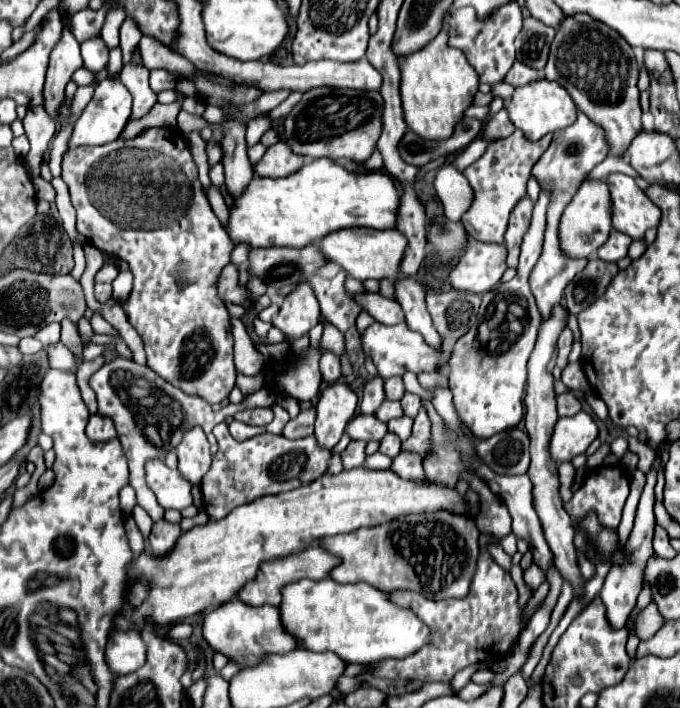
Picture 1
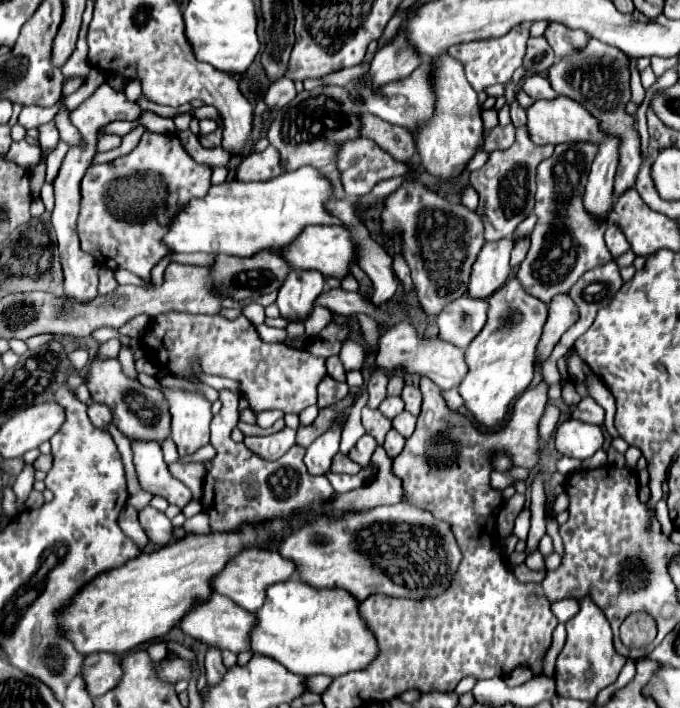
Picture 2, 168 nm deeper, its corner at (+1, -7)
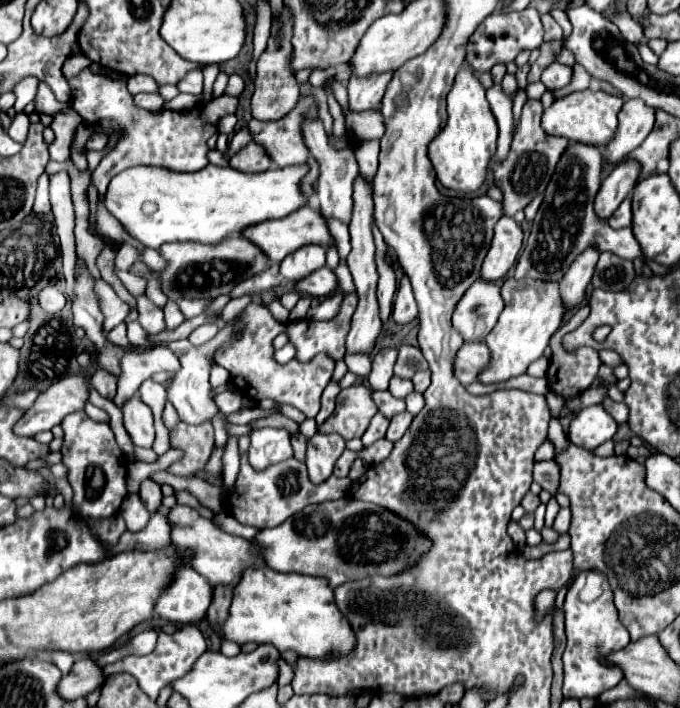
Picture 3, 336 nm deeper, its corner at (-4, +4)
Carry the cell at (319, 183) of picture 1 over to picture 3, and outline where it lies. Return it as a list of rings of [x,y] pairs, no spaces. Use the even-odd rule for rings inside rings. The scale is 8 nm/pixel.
[[[213,163],[193,173],[171,171],[167,167],[141,165],[141,167],[129,167],[111,179],[109,189],[103,197],[103,205],[123,225],[127,235],[145,247],[157,249],[163,243],[175,243],[175,241],[215,243],[231,233],[241,233],[241,229],[249,225],[267,219],[281,219],[297,211],[299,207],[307,205],[307,199],[301,197],[299,191],[299,181],[305,173],[307,165],[291,165],[291,167],[273,165],[265,173],[239,173],[231,167],[219,167]]]

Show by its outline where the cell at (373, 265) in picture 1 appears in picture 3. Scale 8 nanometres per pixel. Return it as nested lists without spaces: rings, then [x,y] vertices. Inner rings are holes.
[[[309,205],[289,213],[287,217],[273,219],[273,221],[261,221],[257,225],[249,225],[249,229],[241,231],[241,237],[251,241],[253,245],[257,245],[271,263],[281,263],[285,255],[289,255],[289,253],[293,253],[299,247],[309,245],[309,243],[315,243],[315,245],[333,245],[333,237],[331,237],[329,229],[327,229],[325,219],[319,215],[319,211],[311,209]]]

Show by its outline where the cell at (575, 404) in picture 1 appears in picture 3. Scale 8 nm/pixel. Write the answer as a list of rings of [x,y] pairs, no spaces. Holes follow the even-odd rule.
[[[605,399],[603,401],[603,407],[605,407],[605,411],[609,411],[611,415],[613,415],[613,419],[621,425],[621,423],[627,423],[627,417],[629,417],[629,409],[627,409],[627,405],[625,403],[615,403],[613,399]]]

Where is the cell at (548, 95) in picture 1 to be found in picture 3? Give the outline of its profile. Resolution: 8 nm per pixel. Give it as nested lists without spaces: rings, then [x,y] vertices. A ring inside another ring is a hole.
[[[577,91],[571,95],[565,95],[561,99],[555,99],[555,103],[545,109],[543,113],[543,129],[549,135],[561,135],[567,137],[573,143],[585,143],[585,145],[593,145],[593,147],[605,147],[613,135],[615,135],[615,127],[617,127],[617,113],[623,105],[621,97],[609,95],[605,91]]]

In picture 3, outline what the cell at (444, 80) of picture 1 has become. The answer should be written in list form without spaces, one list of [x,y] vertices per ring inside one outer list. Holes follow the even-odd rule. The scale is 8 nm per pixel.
[[[463,67],[457,73],[455,85],[447,97],[447,109],[449,109],[449,121],[447,121],[445,129],[435,137],[435,141],[431,141],[429,159],[433,163],[439,183],[445,189],[473,193],[485,183],[485,177],[489,171],[489,161],[495,155],[497,121],[485,99],[485,89],[477,81],[471,67]]]

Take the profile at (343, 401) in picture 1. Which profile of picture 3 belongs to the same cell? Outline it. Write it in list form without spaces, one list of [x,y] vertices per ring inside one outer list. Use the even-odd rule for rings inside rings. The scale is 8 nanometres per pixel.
[[[315,435],[309,443],[307,443],[307,471],[309,471],[309,479],[319,485],[323,483],[327,477],[331,477],[335,461],[341,457],[341,453],[345,451],[345,439],[333,435]]]

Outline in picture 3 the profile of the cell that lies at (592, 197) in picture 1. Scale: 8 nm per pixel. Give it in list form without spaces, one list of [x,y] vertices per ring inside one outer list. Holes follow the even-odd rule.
[[[625,99],[619,111],[619,127],[613,141],[607,145],[605,159],[621,161],[621,157],[629,155],[643,143],[643,139],[653,129],[653,123],[655,123],[653,107],[649,107],[641,99]]]

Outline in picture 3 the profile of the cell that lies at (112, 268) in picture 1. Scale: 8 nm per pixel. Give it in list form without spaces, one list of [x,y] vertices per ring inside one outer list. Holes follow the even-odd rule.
[[[141,295],[137,299],[137,311],[139,311],[139,323],[141,327],[149,333],[149,335],[157,335],[161,331],[165,331],[165,321],[163,321],[163,311],[161,309],[155,309],[153,303]]]

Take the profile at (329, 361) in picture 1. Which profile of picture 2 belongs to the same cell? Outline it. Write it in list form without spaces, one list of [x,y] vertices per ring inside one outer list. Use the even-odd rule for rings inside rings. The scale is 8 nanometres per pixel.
[[[324,376],[318,386],[318,408],[332,406],[348,394],[348,384],[340,384],[330,376]]]

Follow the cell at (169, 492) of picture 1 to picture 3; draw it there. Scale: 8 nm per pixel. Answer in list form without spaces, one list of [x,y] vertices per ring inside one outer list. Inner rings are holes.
[[[135,393],[129,397],[123,407],[123,425],[131,437],[131,441],[139,447],[153,447],[155,429],[153,429],[153,413],[151,409],[141,401],[141,397]]]

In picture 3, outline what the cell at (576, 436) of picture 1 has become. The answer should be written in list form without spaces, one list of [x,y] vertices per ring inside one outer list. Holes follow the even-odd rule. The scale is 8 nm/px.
[[[591,405],[581,409],[579,415],[571,419],[569,425],[569,439],[587,451],[593,451],[601,443],[613,439],[615,433],[617,433],[617,423],[603,409],[603,405]]]

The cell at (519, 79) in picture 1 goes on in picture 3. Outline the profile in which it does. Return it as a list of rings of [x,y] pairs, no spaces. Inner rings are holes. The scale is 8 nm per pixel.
[[[551,63],[543,71],[541,81],[545,83],[545,87],[565,87],[565,85],[569,85],[571,77],[573,77],[573,67],[567,67],[561,63]]]

